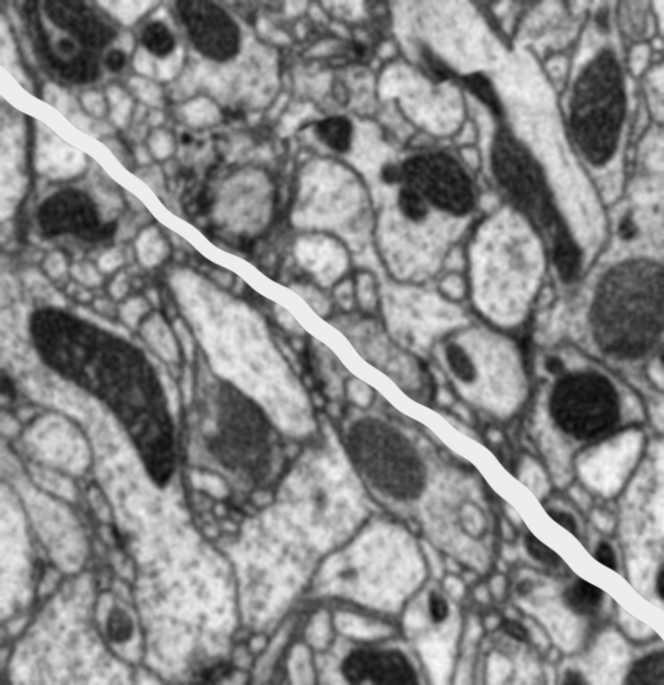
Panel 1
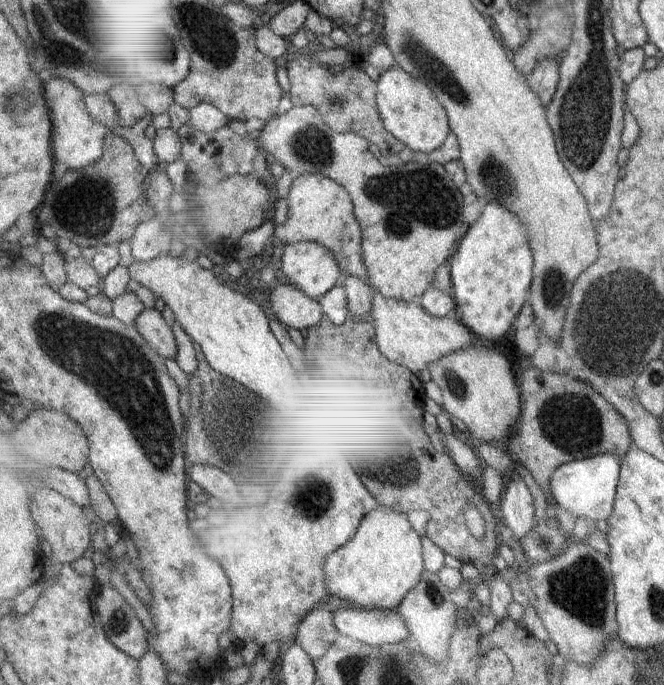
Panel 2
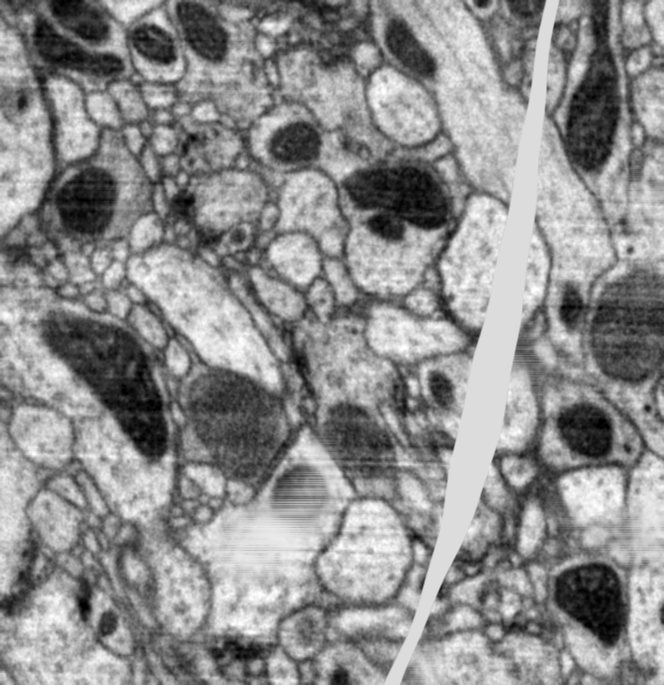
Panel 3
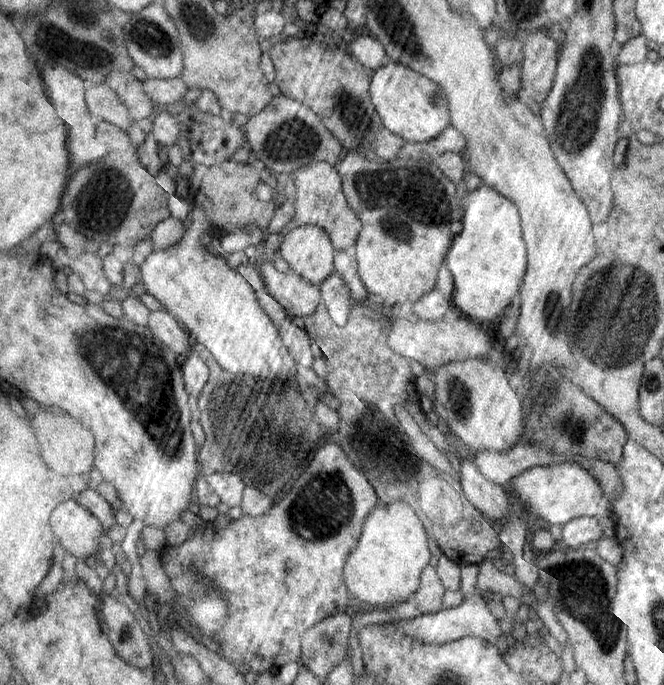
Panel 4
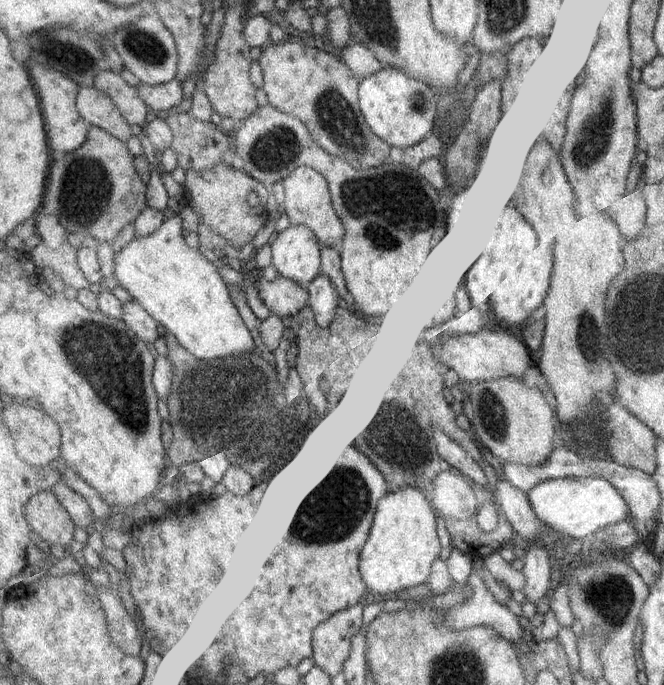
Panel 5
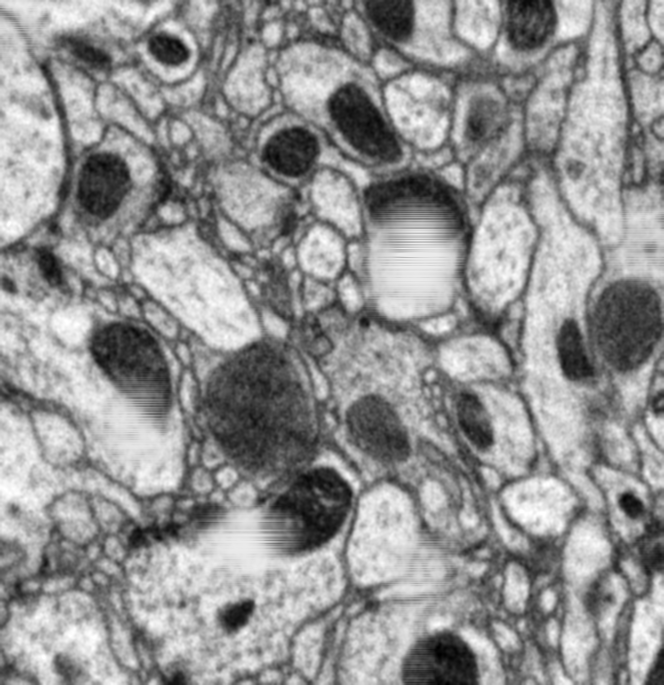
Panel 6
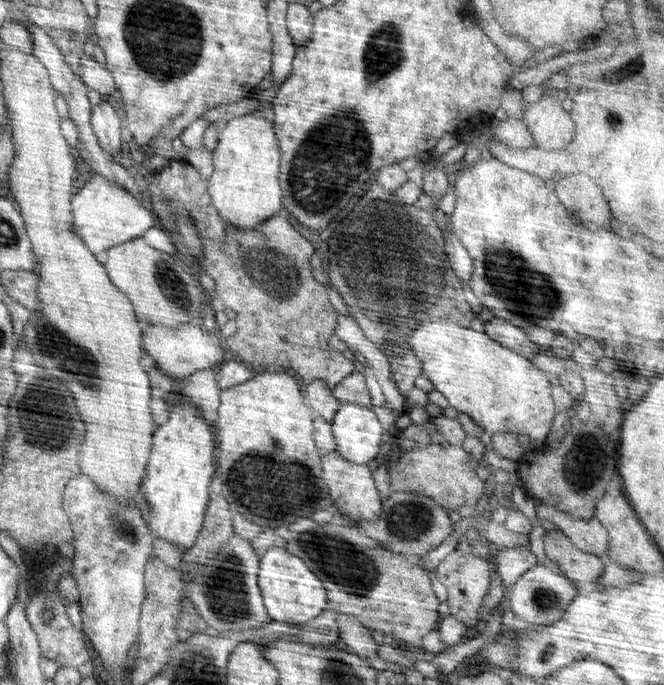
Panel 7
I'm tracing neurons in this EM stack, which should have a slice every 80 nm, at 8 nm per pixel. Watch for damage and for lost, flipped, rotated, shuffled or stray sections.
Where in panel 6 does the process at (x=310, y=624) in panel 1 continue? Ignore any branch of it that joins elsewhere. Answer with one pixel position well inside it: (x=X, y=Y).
(x=309, y=647)

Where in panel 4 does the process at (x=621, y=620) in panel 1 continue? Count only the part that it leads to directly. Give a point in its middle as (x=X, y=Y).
(x=660, y=605)

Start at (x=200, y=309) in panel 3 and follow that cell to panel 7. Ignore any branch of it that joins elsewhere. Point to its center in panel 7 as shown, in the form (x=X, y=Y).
(x=501, y=392)

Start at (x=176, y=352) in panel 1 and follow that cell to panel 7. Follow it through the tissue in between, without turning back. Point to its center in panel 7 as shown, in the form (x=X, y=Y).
(x=506, y=335)

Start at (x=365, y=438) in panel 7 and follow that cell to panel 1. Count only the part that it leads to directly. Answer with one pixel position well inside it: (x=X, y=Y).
(x=326, y=260)

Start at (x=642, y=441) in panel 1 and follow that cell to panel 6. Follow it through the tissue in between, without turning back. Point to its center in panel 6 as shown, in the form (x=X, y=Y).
(x=542, y=506)

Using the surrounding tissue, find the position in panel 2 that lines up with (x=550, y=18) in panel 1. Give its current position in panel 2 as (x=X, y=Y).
(x=554, y=20)

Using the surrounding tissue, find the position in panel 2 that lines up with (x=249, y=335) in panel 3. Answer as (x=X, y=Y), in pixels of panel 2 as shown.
(x=264, y=339)

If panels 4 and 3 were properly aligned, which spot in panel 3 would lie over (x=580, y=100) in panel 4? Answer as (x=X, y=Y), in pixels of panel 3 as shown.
(x=594, y=107)

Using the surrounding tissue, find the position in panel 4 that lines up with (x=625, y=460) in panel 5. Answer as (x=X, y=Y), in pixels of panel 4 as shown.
(x=595, y=452)

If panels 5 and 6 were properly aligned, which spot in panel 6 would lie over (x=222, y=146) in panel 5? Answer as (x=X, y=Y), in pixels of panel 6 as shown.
(x=240, y=145)

